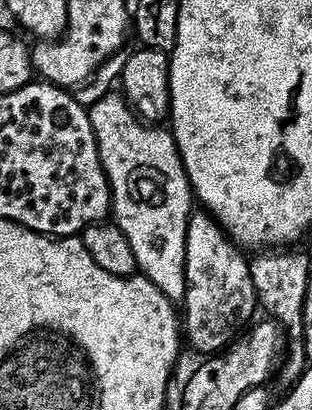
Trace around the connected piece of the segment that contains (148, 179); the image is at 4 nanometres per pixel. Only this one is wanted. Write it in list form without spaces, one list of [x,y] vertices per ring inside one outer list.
[[[111,91],[106,93],[105,96],[98,99],[97,102],[87,106],[87,111],[88,118],[90,119],[90,127],[94,127],[94,131],[96,132],[100,162],[104,168],[104,174],[108,176],[108,186],[112,192],[111,220],[115,221],[116,226],[122,231],[122,235],[126,235],[127,241],[130,242],[130,248],[134,250],[137,270],[139,270],[143,276],[148,277],[150,281],[158,287],[158,291],[162,291],[162,295],[166,295],[173,303],[183,302],[184,292],[186,291],[186,227],[188,226],[189,217],[191,217],[194,212],[194,194],[192,184],[188,182],[188,176],[184,170],[184,164],[180,158],[176,141],[172,138],[171,132],[169,132],[167,128],[143,120],[140,114],[124,100],[119,92]]]

